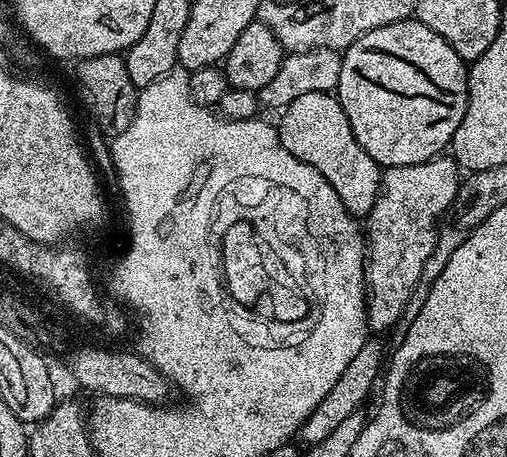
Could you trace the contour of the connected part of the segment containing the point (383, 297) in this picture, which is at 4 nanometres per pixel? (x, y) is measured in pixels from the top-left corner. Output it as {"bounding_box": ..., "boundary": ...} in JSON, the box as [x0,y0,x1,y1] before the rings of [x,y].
{"bounding_box":[363,155,459,334],"boundary":[[[449,155],[414,165],[388,167],[382,172],[381,189],[363,221],[367,242],[365,316],[374,334],[402,320],[407,299],[411,299],[411,291],[419,283],[423,263],[431,259],[431,251],[437,246],[437,224],[457,194],[457,173],[459,166]]]}

